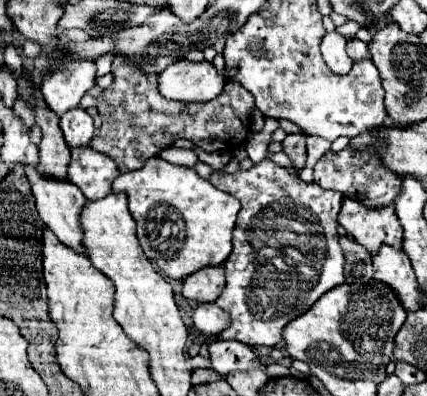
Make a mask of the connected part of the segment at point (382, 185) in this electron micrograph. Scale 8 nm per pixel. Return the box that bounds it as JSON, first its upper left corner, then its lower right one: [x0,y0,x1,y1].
[313,147,401,207]

